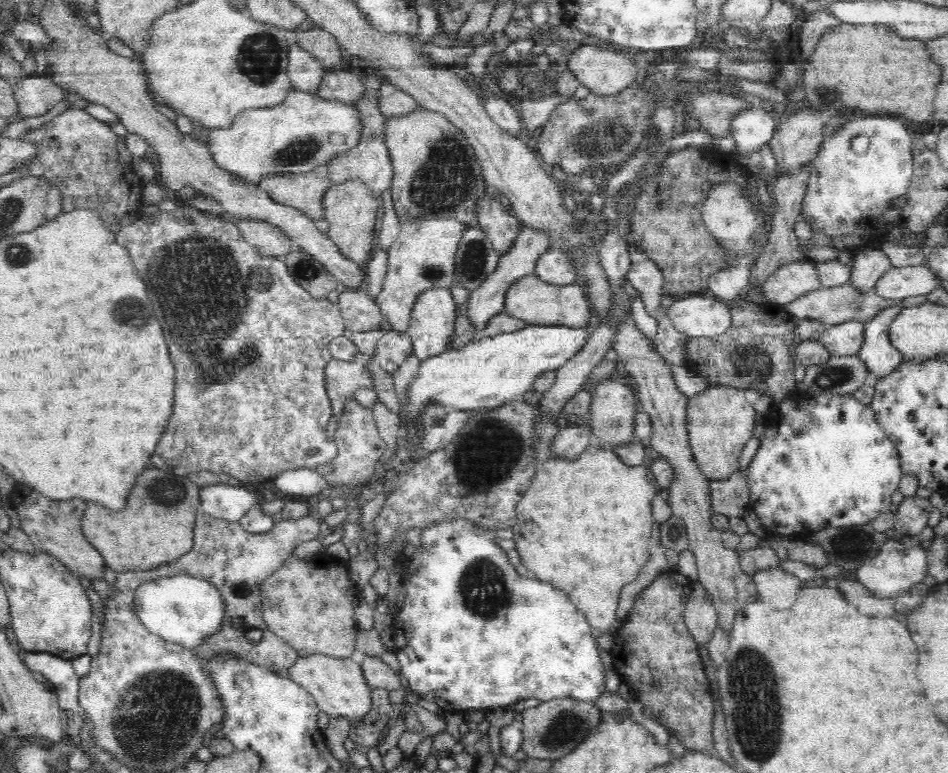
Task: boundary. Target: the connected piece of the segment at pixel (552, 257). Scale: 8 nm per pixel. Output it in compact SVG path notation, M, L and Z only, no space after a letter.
M550 248L540 254L536 263L533 274L548 284L567 285L576 280L575 262L562 250Z

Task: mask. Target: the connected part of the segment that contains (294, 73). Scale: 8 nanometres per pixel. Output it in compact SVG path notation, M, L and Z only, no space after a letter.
M293 40L289 48L287 71L293 88L307 93L316 93L326 73L321 63Z

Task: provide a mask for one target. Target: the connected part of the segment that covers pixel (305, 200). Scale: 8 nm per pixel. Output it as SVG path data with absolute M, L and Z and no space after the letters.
M324 164L313 168L310 172L298 175L292 173L272 173L266 175L258 185L278 204L297 208L313 221L317 221L318 219L324 219L322 200L324 192L333 185L333 182L330 180L327 165Z

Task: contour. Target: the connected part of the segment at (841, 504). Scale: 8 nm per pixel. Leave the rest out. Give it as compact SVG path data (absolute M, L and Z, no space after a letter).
M795 392L787 398L774 401L766 413L765 422L767 426L763 435L760 436L758 449L753 457L754 459L748 465L746 474L751 495L748 508L758 516L768 533L788 537L798 534L802 530L818 532L826 528L867 524L884 512L889 511L890 505L892 505L892 495L896 490L899 490L899 484L904 478L903 469L901 468L900 457L898 457L898 451L896 451L894 443L888 439L884 429L876 422L876 413L874 413L870 404L864 405L852 395L809 396Z

